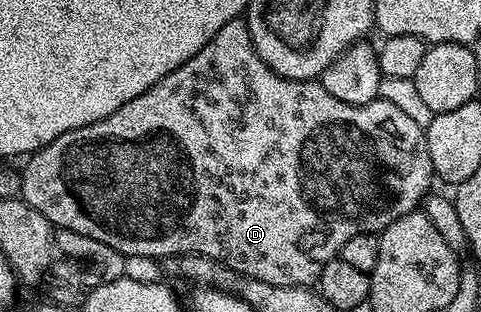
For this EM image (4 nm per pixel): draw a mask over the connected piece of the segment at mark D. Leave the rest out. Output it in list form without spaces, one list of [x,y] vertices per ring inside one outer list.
[[[245,17],[228,20],[228,24],[224,24],[224,28],[216,32],[216,36],[208,39],[204,48],[200,48],[200,52],[192,56],[192,60],[180,64],[180,68],[168,72],[168,76],[156,80],[152,88],[136,96],[136,100],[128,100],[124,108],[116,108],[112,116],[104,116],[104,120],[96,120],[87,126],[64,132],[64,136],[56,136],[52,144],[35,150],[25,162],[26,167],[21,167],[20,170],[20,196],[58,230],[71,230],[80,232],[80,236],[92,236],[92,240],[100,240],[100,244],[108,244],[108,248],[116,248],[116,252],[131,259],[173,259],[175,256],[199,254],[222,262],[228,268],[264,284],[307,288],[317,283],[324,263],[339,257],[344,244],[348,244],[352,236],[378,234],[398,217],[417,211],[423,205],[423,199],[431,193],[430,181],[435,181],[436,178],[432,160],[428,156],[423,126],[416,124],[407,113],[382,97],[357,106],[336,99],[331,92],[325,91],[318,80],[301,82],[280,76],[275,70],[268,68],[268,64],[264,64],[264,60],[256,52]]]

